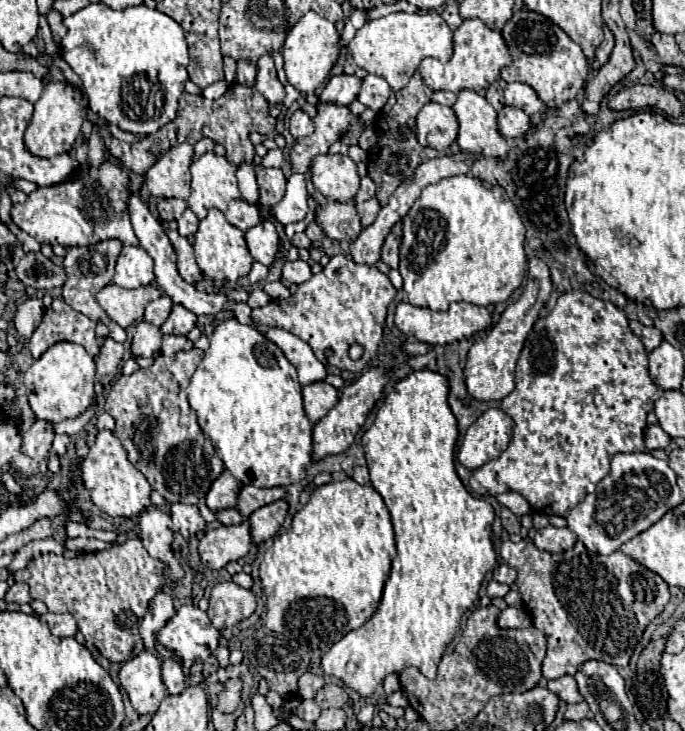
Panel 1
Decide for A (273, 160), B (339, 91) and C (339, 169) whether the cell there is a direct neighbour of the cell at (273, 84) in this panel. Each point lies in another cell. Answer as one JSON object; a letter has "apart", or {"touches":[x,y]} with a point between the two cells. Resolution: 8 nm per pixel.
{"A":"apart","B":"apart","C":"apart"}

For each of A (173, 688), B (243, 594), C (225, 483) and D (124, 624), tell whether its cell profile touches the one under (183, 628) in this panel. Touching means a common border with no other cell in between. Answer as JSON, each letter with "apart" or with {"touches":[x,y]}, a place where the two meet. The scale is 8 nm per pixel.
{"A":{"touches":[180,663]},"B":{"touches":[213,624]},"C":"apart","D":"apart"}

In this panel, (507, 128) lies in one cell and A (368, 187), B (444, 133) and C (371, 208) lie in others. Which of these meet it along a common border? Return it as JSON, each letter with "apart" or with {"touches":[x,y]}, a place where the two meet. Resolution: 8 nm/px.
{"A":"apart","B":"apart","C":"apart"}

